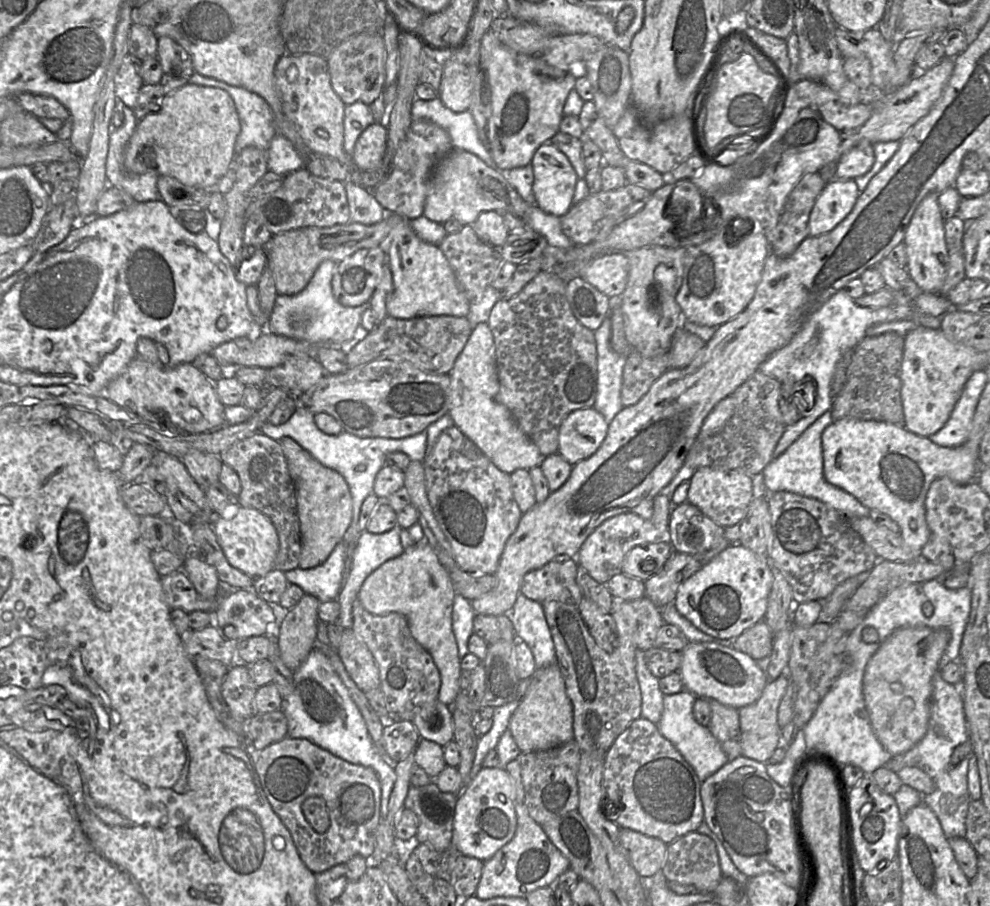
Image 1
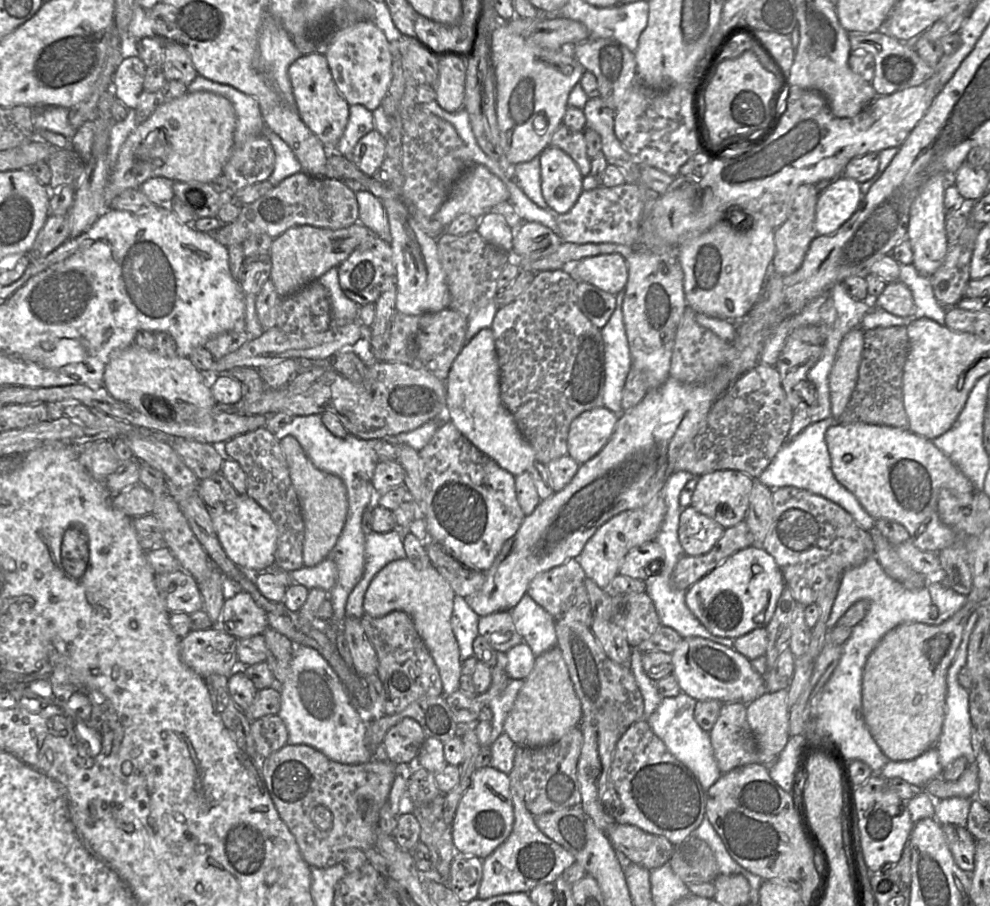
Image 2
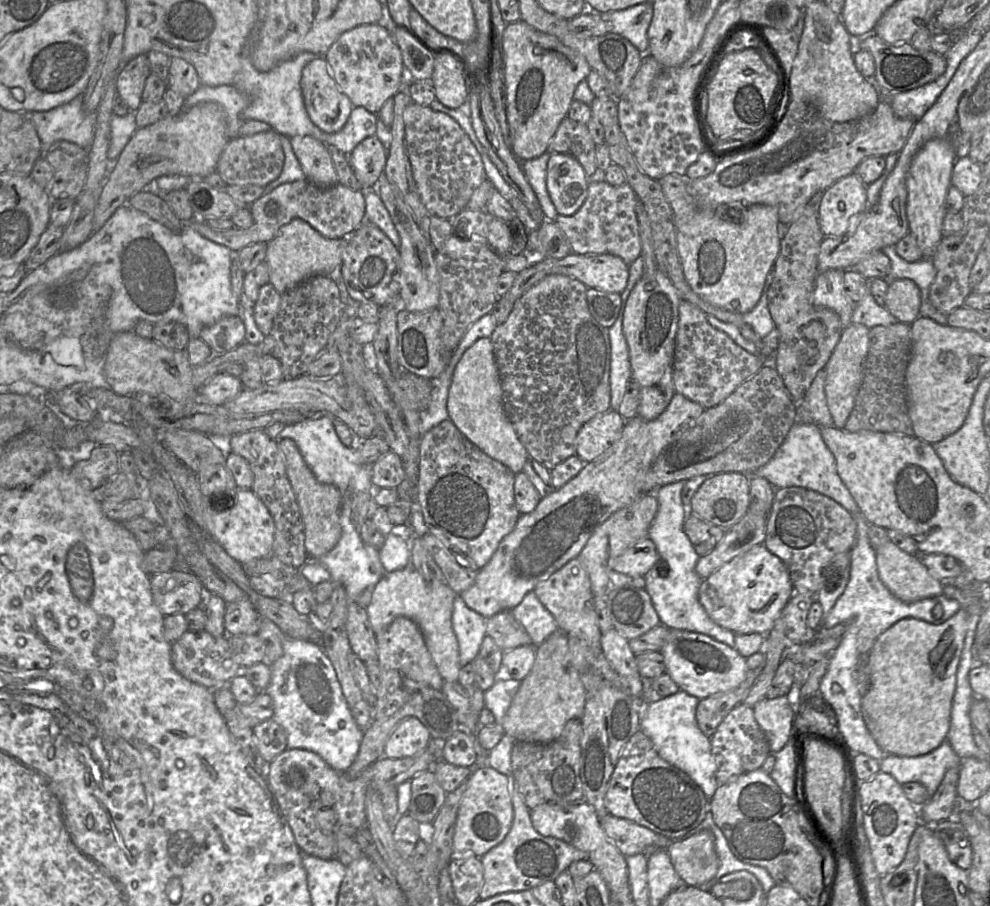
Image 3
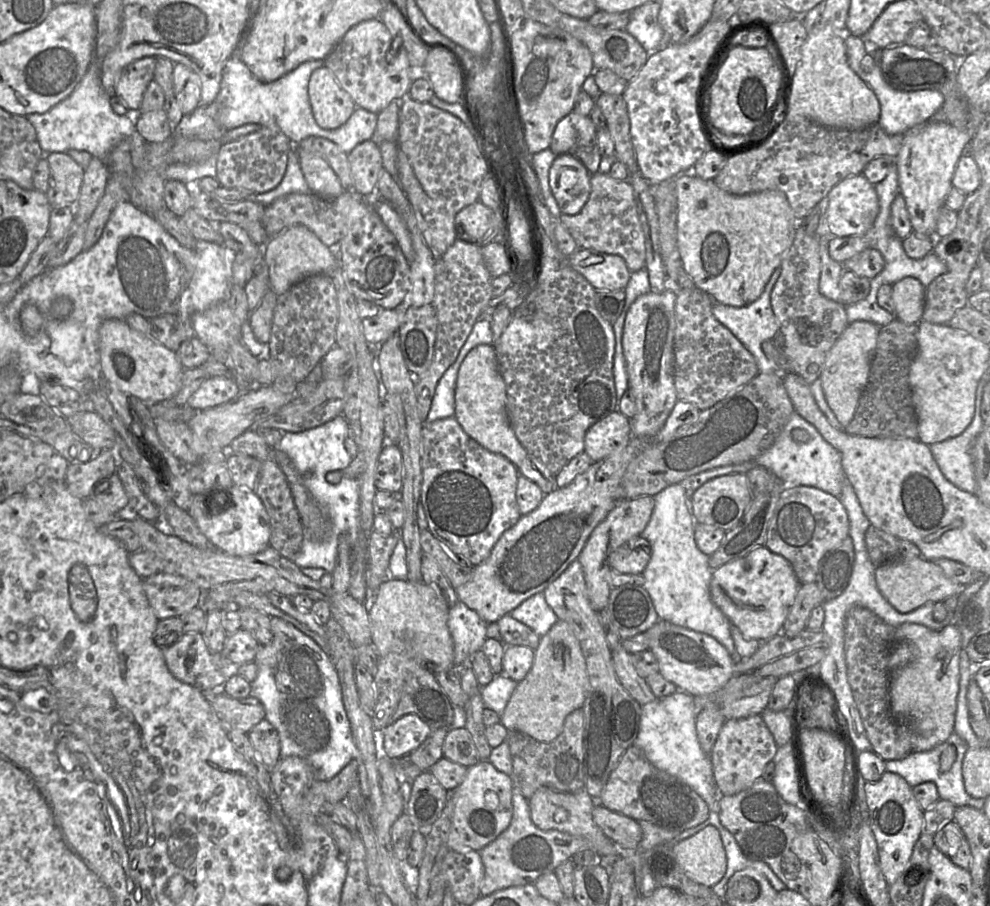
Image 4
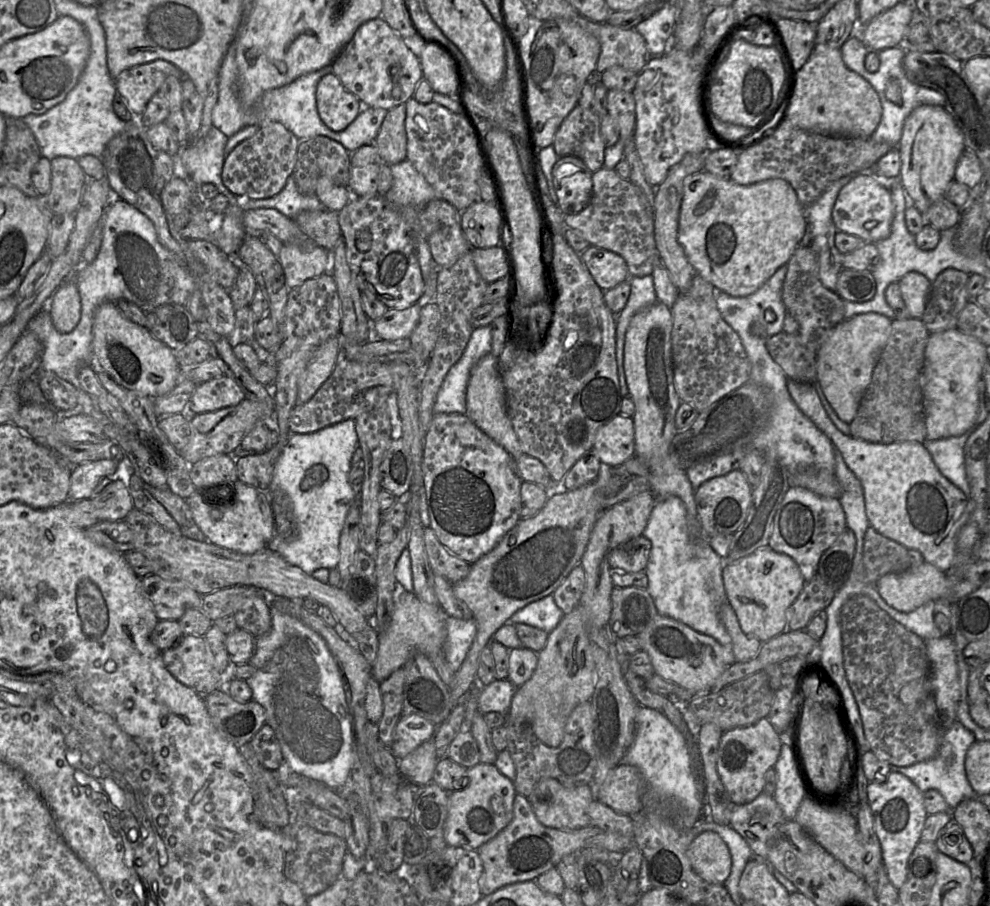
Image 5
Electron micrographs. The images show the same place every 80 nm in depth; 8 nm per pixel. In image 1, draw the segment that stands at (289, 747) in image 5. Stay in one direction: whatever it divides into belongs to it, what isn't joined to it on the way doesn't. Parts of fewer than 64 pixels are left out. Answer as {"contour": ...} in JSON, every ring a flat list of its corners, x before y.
{"contour":[[313,649,309,653,301,666,293,672,293,682,293,693,283,699,282,704,282,711,288,723,287,737,308,739,347,762,372,768,381,786,380,815,382,819,386,819,396,781,395,769,378,753,361,712,321,650]]}

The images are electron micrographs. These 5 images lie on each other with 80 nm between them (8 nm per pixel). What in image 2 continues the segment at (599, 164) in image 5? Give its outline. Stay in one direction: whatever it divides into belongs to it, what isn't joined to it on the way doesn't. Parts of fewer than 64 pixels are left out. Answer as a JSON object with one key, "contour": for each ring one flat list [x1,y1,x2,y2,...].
{"contour":[[561,124,552,135,550,146,569,155,577,164,583,177,591,171,591,159,587,155,584,131,575,131]]}

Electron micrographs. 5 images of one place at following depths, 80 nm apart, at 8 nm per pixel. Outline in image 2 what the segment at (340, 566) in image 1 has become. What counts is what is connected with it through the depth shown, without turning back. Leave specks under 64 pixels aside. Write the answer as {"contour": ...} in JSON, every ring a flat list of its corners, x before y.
{"contour":[[326,558,312,567,302,568,290,572,293,583,305,586,311,590,321,588,327,593,331,591,336,583,338,568,331,558]]}

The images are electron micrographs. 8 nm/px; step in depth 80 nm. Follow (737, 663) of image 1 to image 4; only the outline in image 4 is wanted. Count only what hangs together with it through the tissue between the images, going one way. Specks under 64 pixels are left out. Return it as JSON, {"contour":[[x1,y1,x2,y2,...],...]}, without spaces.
{"contour":[[659,620,645,631,649,649,657,659,659,673,691,696,705,696,723,688,735,675,736,660,712,636]]}

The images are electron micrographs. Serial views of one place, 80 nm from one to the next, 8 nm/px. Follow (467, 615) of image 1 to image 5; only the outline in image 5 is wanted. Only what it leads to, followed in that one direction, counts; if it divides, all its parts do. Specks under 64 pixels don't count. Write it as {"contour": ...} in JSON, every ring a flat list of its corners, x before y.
{"contour":[[447,616,446,630,443,655,451,670,457,672,474,642,477,625,473,618,459,619]]}

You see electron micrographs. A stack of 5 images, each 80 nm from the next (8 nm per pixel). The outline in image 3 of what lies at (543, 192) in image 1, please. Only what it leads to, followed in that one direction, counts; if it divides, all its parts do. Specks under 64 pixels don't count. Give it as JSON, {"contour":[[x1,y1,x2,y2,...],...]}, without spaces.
{"contour":[[551,153,546,169,546,186,559,215,571,216,587,198,589,177,571,155]]}

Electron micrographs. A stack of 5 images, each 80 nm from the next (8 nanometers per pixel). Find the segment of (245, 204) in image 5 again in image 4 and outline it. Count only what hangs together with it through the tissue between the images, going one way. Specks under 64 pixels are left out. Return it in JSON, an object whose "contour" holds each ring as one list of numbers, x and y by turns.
{"contour":[[294,146,288,153,286,172,278,186,268,192,257,194,249,200,241,201,252,201,268,206,276,199,292,193,311,193,308,183,301,171,299,159]]}

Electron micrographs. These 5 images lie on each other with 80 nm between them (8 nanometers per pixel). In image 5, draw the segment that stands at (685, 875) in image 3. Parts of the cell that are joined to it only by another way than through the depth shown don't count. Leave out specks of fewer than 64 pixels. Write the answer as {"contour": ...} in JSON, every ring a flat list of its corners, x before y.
{"contour":[[715,831,697,835,687,850,693,870,705,881,723,884,729,877,732,858,729,848]]}

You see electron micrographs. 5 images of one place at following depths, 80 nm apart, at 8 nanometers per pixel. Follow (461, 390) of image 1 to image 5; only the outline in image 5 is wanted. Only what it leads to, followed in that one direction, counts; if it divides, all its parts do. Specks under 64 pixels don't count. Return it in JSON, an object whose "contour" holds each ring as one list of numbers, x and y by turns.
{"contour":[[491,353,483,356,471,370,466,391,465,414,485,434,505,448,513,458,518,458,523,454,521,444,507,414,505,388,498,368,498,358]]}

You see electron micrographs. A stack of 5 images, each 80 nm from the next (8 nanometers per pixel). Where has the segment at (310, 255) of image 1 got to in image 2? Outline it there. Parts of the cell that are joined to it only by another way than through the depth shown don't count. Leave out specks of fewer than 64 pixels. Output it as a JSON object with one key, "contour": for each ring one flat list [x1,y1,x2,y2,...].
{"contour":[[360,222,349,227,331,230,309,225,293,226,274,238,269,250,271,274,279,296,287,297,308,283,318,280,332,267,338,267,369,236,373,234]]}

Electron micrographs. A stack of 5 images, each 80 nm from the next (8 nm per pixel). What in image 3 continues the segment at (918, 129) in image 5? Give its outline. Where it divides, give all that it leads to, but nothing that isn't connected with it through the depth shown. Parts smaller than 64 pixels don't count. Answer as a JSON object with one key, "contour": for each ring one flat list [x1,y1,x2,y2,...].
{"contour":[[934,138,927,141,917,152,911,161,907,177,906,186,908,192,907,217,909,221,909,233,912,234,921,249,924,258,932,258,937,246,943,239,943,220,946,214,945,200,949,187,951,186,952,171,957,159,953,145,947,139]]}

